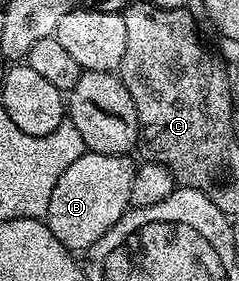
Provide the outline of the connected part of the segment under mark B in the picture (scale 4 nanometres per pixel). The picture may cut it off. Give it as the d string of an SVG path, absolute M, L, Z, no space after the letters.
M84 152L80 158L73 160L73 164L69 164L69 168L65 168L65 172L61 172L61 180L57 180L53 196L49 196L45 221L49 232L53 232L53 236L57 236L67 250L90 250L127 213L131 206L133 176L137 169L136 163L131 163L131 160L125 154Z

